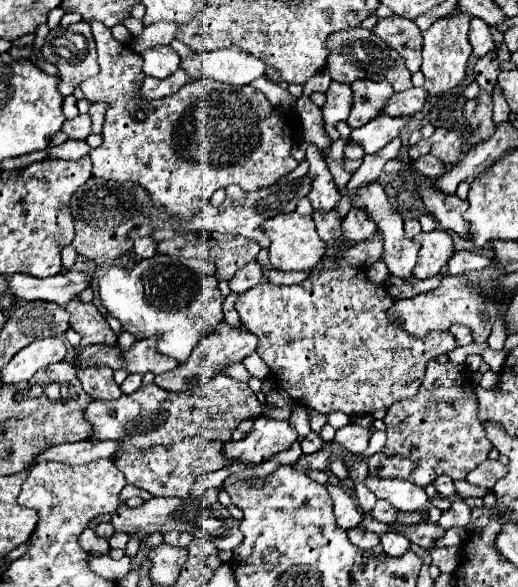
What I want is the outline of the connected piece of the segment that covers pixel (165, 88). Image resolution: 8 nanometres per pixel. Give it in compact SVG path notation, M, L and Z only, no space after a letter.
M178 67L178 71L174 71L170 77L166 79L156 79L156 77L146 77L144 85L142 85L142 93L146 99L160 99L166 95L176 93L182 85L194 81L192 75L186 73L186 69Z

